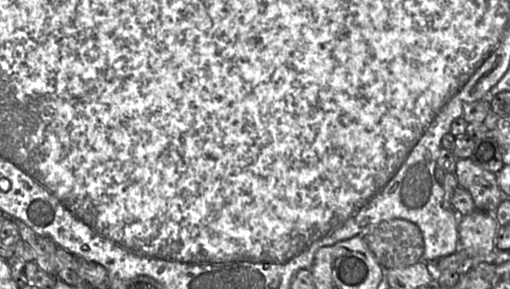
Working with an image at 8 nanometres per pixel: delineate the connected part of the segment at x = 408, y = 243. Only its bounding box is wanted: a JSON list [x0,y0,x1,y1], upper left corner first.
[362,221,422,269]

